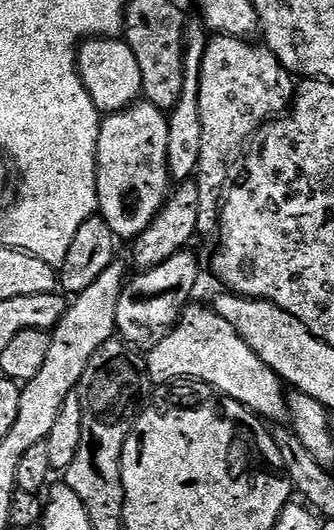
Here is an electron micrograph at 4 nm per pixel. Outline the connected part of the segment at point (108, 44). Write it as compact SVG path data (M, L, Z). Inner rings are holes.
M85 38L76 52L76 68L93 108L104 115L124 111L143 96L142 69L123 38Z

